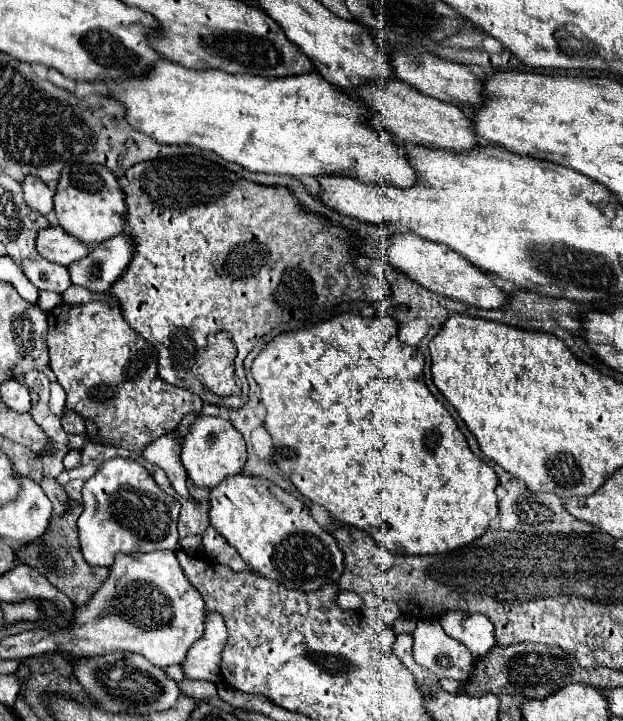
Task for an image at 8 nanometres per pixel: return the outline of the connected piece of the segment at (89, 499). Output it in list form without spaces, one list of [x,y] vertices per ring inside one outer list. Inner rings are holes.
[[[116,457],[104,462],[94,476],[84,484],[82,488],[84,496],[84,512],[78,518],[78,530],[80,530],[80,546],[86,562],[90,566],[106,566],[110,568],[114,562],[114,556],[118,552],[154,552],[154,550],[176,550],[178,548],[178,514],[180,514],[180,502],[172,496],[168,496],[150,476],[150,472],[130,458]]]

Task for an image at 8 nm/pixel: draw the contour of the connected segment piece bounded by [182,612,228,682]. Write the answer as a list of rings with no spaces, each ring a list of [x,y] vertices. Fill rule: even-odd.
[[[212,612],[204,622],[204,636],[188,650],[188,656],[184,658],[182,670],[188,680],[208,680],[218,682],[220,680],[220,652],[224,648],[224,642],[228,638],[228,630],[224,620]]]

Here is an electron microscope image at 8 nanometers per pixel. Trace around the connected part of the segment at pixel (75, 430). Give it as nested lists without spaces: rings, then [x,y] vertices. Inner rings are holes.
[[[64,410],[64,416],[60,418],[62,420],[62,426],[64,426],[64,430],[68,432],[68,434],[78,434],[78,436],[88,436],[86,434],[86,424],[84,424],[84,420],[76,414],[76,412],[72,412],[72,410]]]

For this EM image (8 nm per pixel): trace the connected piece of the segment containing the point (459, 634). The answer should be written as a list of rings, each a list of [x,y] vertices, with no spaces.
[[[446,612],[440,624],[448,636],[462,642],[474,658],[482,658],[494,644],[494,626],[484,614]]]

